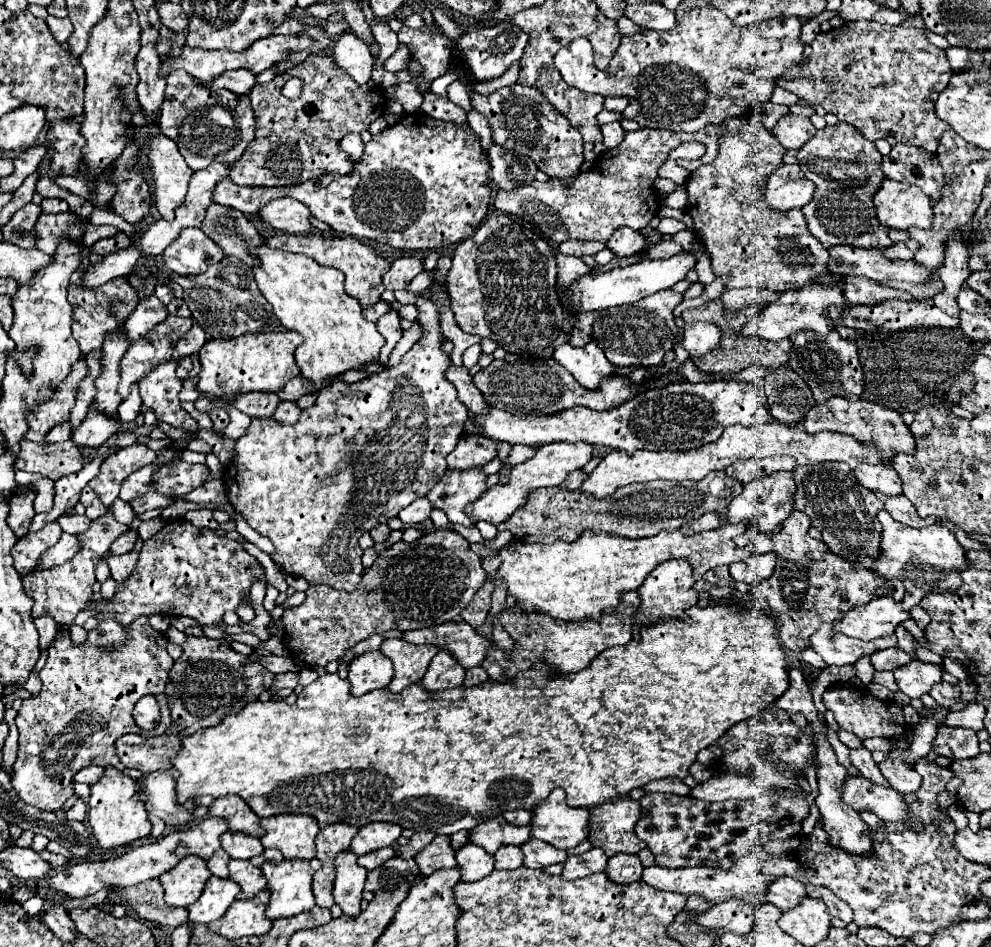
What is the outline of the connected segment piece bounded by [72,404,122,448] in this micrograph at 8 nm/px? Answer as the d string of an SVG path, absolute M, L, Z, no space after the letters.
M92 404L88 408L88 416L84 418L84 424L80 424L76 432L72 432L72 440L76 444L94 448L94 446L100 446L104 440L108 440L120 428L120 424L122 422L118 418L110 418L108 414L100 412L96 404Z

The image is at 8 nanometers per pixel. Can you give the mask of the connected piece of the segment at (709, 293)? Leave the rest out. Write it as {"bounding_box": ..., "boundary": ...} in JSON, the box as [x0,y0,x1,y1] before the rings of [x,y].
{"bounding_box":[674,276,724,318],"boundary":[[[716,276],[716,280],[712,282],[712,284],[708,284],[706,286],[706,290],[702,292],[702,296],[700,298],[696,298],[696,300],[684,300],[680,306],[677,306],[674,310],[674,318],[679,317],[684,310],[690,310],[690,308],[698,308],[698,306],[702,306],[702,304],[706,304],[706,302],[710,302],[710,300],[716,300],[720,294],[724,292],[724,282]]]}

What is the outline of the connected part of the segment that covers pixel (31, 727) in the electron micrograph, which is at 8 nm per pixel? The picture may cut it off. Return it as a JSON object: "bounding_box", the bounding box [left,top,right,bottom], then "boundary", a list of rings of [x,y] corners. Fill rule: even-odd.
{"bounding_box":[12,616,174,812],"boundary":[[[146,616],[136,618],[128,627],[111,619],[102,620],[88,632],[82,644],[74,644],[68,630],[58,630],[48,648],[46,666],[40,670],[42,690],[38,696],[22,700],[16,716],[20,748],[12,786],[26,804],[48,812],[62,810],[64,802],[74,794],[72,778],[78,770],[92,764],[124,770],[114,752],[114,742],[122,734],[136,732],[152,738],[166,732],[170,726],[170,708],[164,686],[174,666],[166,644],[166,636],[150,628]],[[104,645],[112,645],[113,649],[100,650]],[[146,694],[158,698],[162,712],[162,720],[152,732],[138,728],[132,718],[134,704]]]}

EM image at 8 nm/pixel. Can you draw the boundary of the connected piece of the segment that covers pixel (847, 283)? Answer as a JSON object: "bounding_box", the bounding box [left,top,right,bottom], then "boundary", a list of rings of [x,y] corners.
{"bounding_box":[842,276,912,304],"boundary":[[[866,276],[842,278],[842,294],[850,304],[880,304],[886,300],[912,300],[912,294],[896,288],[888,288]]]}

